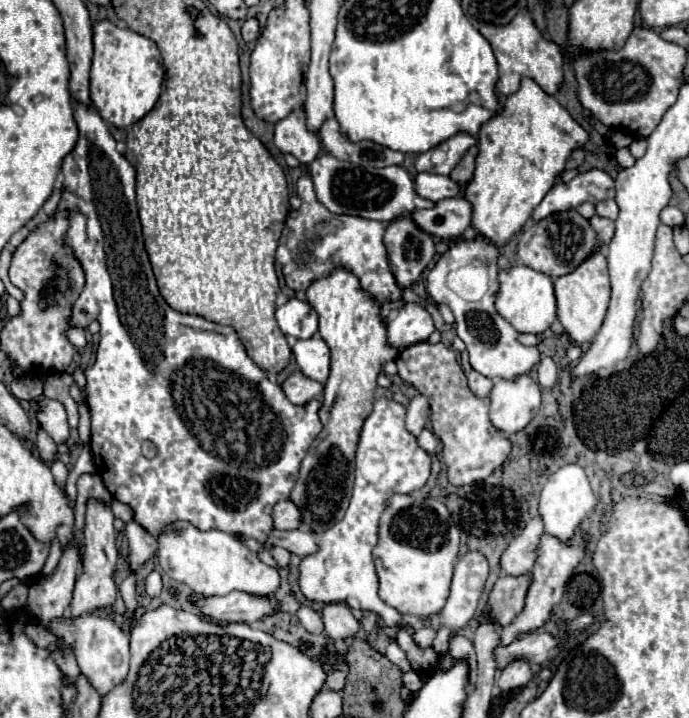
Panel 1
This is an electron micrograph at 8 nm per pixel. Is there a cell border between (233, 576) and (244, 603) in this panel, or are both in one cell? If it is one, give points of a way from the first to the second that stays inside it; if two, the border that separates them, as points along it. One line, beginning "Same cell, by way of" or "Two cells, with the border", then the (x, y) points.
Two cells, with the border (201, 598), (226, 596), (233, 590), (242, 590), (257, 596), (274, 596)

